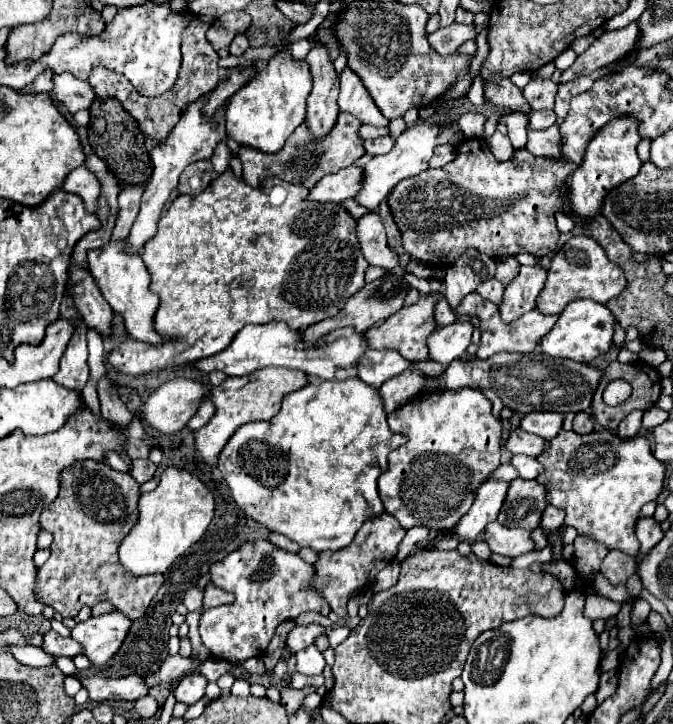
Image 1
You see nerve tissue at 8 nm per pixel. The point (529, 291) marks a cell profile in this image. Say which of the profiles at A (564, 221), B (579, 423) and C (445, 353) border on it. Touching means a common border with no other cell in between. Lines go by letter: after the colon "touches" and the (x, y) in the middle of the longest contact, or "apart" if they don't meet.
A: apart
B: apart
C: apart

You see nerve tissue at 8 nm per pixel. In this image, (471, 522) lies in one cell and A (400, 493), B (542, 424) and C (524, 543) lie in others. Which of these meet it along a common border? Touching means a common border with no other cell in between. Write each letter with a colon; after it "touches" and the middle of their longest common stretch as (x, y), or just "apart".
A: touches (465, 513)
B: apart
C: touches (487, 525)

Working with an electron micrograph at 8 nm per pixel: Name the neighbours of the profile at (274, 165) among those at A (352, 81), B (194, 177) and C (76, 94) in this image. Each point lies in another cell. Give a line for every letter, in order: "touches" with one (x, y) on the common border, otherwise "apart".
A: touches (353, 116)
B: apart
C: apart

